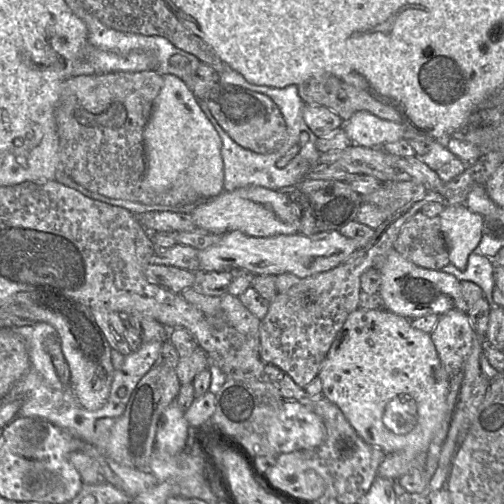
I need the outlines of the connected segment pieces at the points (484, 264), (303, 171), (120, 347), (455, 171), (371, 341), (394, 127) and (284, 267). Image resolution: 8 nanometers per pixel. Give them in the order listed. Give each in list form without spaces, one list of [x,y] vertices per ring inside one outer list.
[[[472,253],[468,257],[465,269],[459,269],[449,264],[440,271],[448,273],[461,281],[470,281],[477,284],[483,291],[484,297],[489,302],[491,308],[497,305],[493,302],[493,290],[495,289],[495,273],[496,267],[492,259]]]
[[[227,65],[218,73],[221,84],[239,86],[270,97],[279,107],[287,126],[287,139],[283,146],[269,154],[259,154],[245,149],[237,144],[219,124],[215,124],[221,135],[221,155],[224,164],[224,190],[233,191],[247,186],[260,186],[279,191],[286,187],[297,187],[308,172],[319,163],[320,152],[316,148],[317,136],[307,126],[303,110],[305,103],[299,96],[298,86],[289,85],[284,88],[273,88],[251,84],[245,78]]]
[[[93,310],[95,320],[112,350],[116,350],[123,356],[131,353],[126,341],[125,317],[114,311]]]
[[[435,141],[429,152],[418,156],[422,162],[437,173],[443,182],[449,182],[468,167],[442,143]]]
[[[360,308],[347,317],[317,377],[322,382],[323,396],[338,406],[356,433],[385,453],[427,452],[435,436],[444,441],[463,379],[461,372],[449,375],[431,335],[414,328],[411,320],[387,310]]]
[[[358,111],[344,123],[344,130],[352,144],[381,148],[384,144],[403,139],[406,124],[381,119],[367,111]]]
[[[338,230],[312,236],[296,233],[271,237],[253,237],[240,231],[232,231],[224,234],[217,244],[199,251],[199,269],[246,270],[254,275],[275,276],[290,273],[302,280],[339,266],[357,251],[355,243]]]

